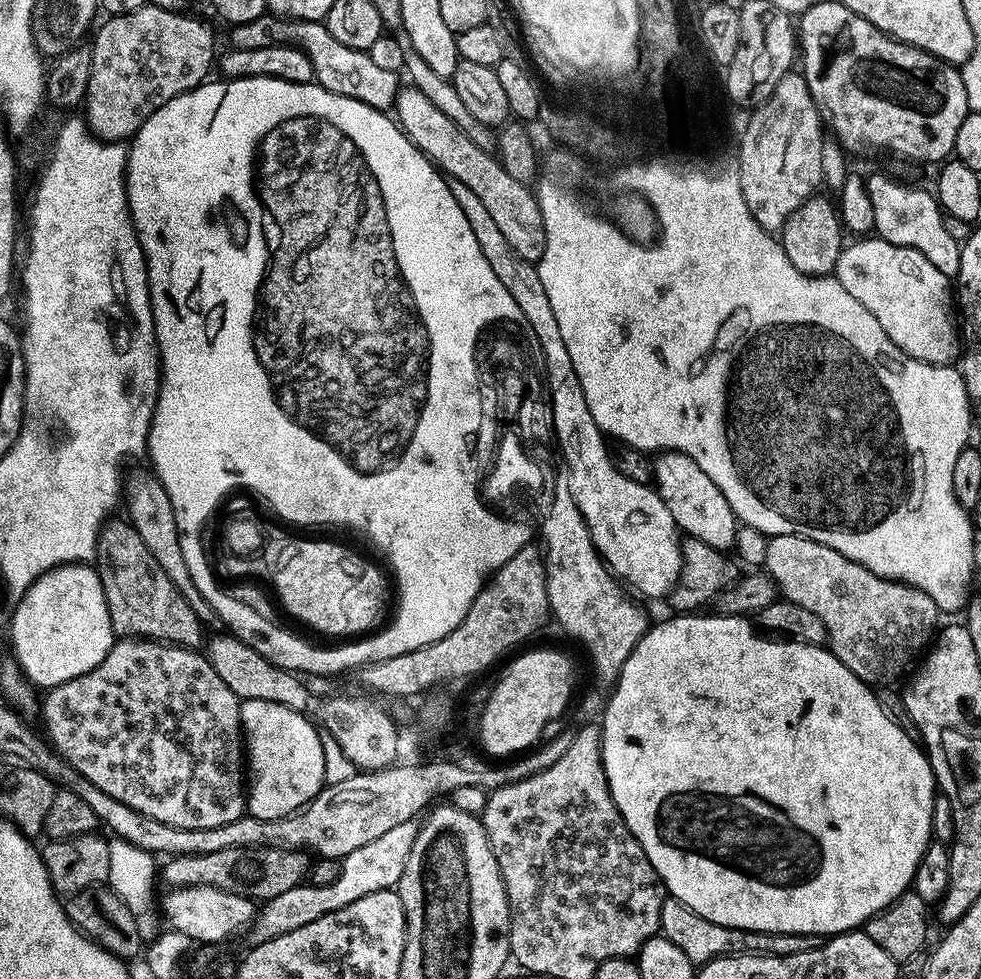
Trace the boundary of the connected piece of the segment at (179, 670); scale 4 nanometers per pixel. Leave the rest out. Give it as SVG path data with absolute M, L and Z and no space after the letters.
M120 638L115 641L113 648L106 658L99 662L94 670L89 673L82 674L81 677L74 678L73 681L64 682L56 688L47 689L45 698L42 700L42 712L44 708L44 728L43 735L46 737L48 744L51 745L53 751L57 752L63 760L70 762L70 766L74 766L74 770L78 770L78 774L82 774L82 778L86 778L90 782L94 782L94 786L98 786L98 790L106 790L106 794L110 794L110 798L118 798L118 802L126 802L126 806L130 806L134 810L138 810L142 814L146 814L150 818L158 818L158 822L166 822L170 826L178 826L179 828L209 828L210 826L226 826L226 822L234 822L234 818L245 815L246 812L246 761L245 749L242 747L242 729L240 721L241 701L234 694L234 690L230 690L230 686L226 686L226 682L222 682L222 678L218 678L218 670L214 670L212 663L208 661L207 655L203 651L194 648L181 648L179 644L169 644L153 640L151 638Z

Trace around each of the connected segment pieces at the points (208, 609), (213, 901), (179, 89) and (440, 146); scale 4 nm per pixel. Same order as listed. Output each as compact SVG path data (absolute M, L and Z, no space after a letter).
M147 467L145 468L136 468L133 472L131 469L127 473L126 504L128 500L128 513L126 513L126 519L129 524L134 526L134 530L138 530L138 538L142 538L142 542L146 542L146 550L150 550L150 554L154 554L158 566L162 566L162 570L166 570L166 578L170 578L170 582L174 582L174 586L178 586L182 598L186 598L186 602L190 602L190 610L194 610L194 614L201 624L211 626L213 623L215 625L218 620L216 611L210 606L210 602L206 602L206 598L202 598L202 590L198 590L198 586L194 586L194 578L190 578L190 569L186 567L186 558L182 558L180 531L178 522L174 518L174 506L170 502L170 494L166 494L166 490L160 485L157 476Z
M186 886L165 893L162 916L165 921L168 919L167 927L188 935L192 942L201 940L204 944L216 944L219 940L228 940L240 931L251 929L258 915L257 901L214 886Z
M146 2L133 12L121 16L108 16L105 24L100 29L95 29L96 41L91 41L90 44L90 82L82 105L83 119L93 136L102 140L127 141L136 135L136 131L144 125L146 118L154 110L170 102L170 98L190 92L209 79L208 71L214 68L214 61L218 56L216 40L212 37L211 30L198 17L187 16L185 12L162 9Z
M413 86L401 87L396 93L394 119L408 135L412 145L449 177L465 183L478 194L486 211L506 234L506 242L522 254L522 258L539 262L546 250L546 230L537 193L531 187L510 178L499 159L491 151L480 149L422 91Z

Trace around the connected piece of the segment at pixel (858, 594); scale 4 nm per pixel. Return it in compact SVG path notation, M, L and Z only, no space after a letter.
M794 534L771 537L763 567L776 583L783 599L798 606L806 606L806 610L811 610L813 614L818 614L818 618L822 618L828 631L827 647L840 659L842 666L849 668L859 680L869 686L884 686L892 682L895 676L902 675L904 667L929 647L937 631L937 606L921 588L903 584L900 580L882 578L866 570L866 566L838 554L838 550L822 546L822 542L814 542L810 538Z

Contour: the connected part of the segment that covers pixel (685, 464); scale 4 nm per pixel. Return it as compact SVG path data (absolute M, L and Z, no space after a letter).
M661 452L654 460L654 487L657 494L666 502L666 510L674 514L674 522L685 537L706 542L721 550L732 550L736 546L738 521L730 502L714 486L710 474L681 452Z

